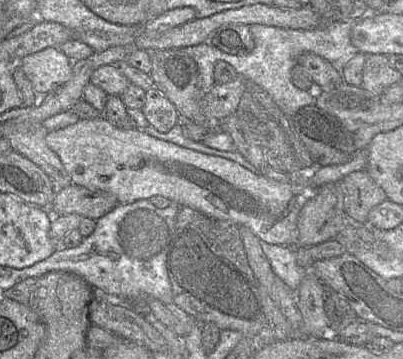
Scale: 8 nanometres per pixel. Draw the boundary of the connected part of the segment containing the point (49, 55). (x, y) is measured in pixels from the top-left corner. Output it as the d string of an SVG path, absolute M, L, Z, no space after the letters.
M46 48L21 59L18 68L32 82L35 92L44 96L70 79L73 62L59 48Z

